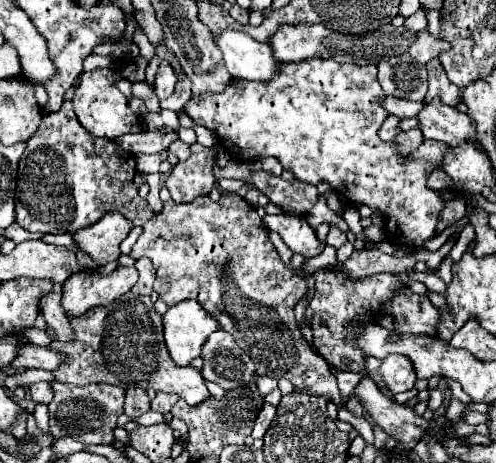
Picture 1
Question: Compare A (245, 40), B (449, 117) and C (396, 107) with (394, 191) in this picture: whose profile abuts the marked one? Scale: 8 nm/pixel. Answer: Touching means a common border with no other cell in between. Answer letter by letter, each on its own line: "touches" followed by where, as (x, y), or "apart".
A: touches (257, 81)
B: touches (439, 140)
C: touches (384, 106)

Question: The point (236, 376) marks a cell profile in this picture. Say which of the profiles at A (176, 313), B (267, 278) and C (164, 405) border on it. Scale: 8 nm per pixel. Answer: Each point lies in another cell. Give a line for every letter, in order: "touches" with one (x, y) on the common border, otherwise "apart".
A: touches (206, 341)
B: touches (240, 347)
C: apart

